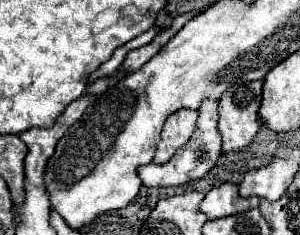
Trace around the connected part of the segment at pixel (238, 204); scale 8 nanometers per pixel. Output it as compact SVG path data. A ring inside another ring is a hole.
M223 183L211 189L199 207L201 207L201 213L207 215L207 219L223 219L223 217L245 213L249 209L259 207L259 199L243 199L237 193L237 185Z

